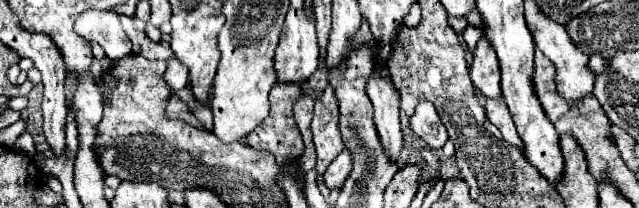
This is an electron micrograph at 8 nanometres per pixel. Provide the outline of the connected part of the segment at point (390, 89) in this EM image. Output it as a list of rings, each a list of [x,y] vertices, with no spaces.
[[[377,74],[369,76],[367,84],[369,100],[375,108],[375,128],[383,150],[391,162],[397,162],[403,150],[403,130],[399,120],[399,92],[391,80]]]

